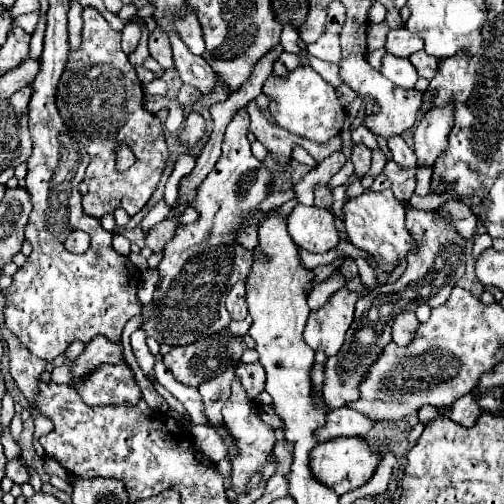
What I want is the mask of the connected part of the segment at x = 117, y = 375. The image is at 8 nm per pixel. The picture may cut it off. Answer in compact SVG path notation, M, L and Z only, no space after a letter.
M125 363L97 367L81 379L77 393L87 405L137 403L141 399L141 389Z

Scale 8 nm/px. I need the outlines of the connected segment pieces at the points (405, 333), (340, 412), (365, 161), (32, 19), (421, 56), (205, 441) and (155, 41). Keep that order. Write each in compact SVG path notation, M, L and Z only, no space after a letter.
M401 313L395 317L393 323L393 341L401 347L409 345L411 339L415 337L415 331L419 327L419 321L415 317L415 313Z
M341 407L337 411L329 411L329 423L317 431L321 441L329 441L333 437L349 437L349 435L367 435L373 429L375 421L367 415L351 409Z
M353 145L353 151L351 151L351 161L355 165L355 177L361 181L365 177L365 173L369 171L371 167L371 149L365 147L365 145Z
M29 13L29 15L19 15L19 17L15 17L13 25L19 25L19 27L23 27L25 31L33 33L37 21L39 21L39 13Z
M419 51L419 53L413 53L409 57L409 61L413 63L413 67L417 69L419 77L425 77L425 79L431 79L438 71L439 60L431 55L427 55L425 51Z
M194 425L190 432L195 437L197 449L203 451L213 463L219 463L221 459L225 459L227 447L225 447L225 441L221 437L217 437L217 433L207 429L206 425Z
M155 27L153 33L149 33L149 55L151 55L163 69L171 69L171 67L173 67L169 39L167 39L167 33L165 33L161 27Z

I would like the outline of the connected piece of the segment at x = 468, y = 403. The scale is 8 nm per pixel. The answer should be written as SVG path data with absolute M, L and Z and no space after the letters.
M465 395L461 399L457 399L457 403L453 403L449 407L449 411L443 411L447 417L451 417L455 423L463 425L463 427L473 427L475 421L481 417L483 409L477 405L477 401L473 399L473 395Z

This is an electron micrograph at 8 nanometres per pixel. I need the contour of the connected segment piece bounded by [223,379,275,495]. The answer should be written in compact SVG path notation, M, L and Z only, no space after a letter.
M235 379L233 381L233 387L231 387L231 397L225 401L225 407L223 407L223 419L225 419L225 427L229 427L229 433L233 435L235 443L237 443L237 449L239 449L239 457L233 461L233 479L231 479L231 489L239 495L245 493L245 479L257 471L257 469L263 469L271 449L273 449L273 443L275 443L275 437L273 437L273 429L269 425L265 425L261 419L259 419L259 411L255 411L255 407L251 407L241 383Z

